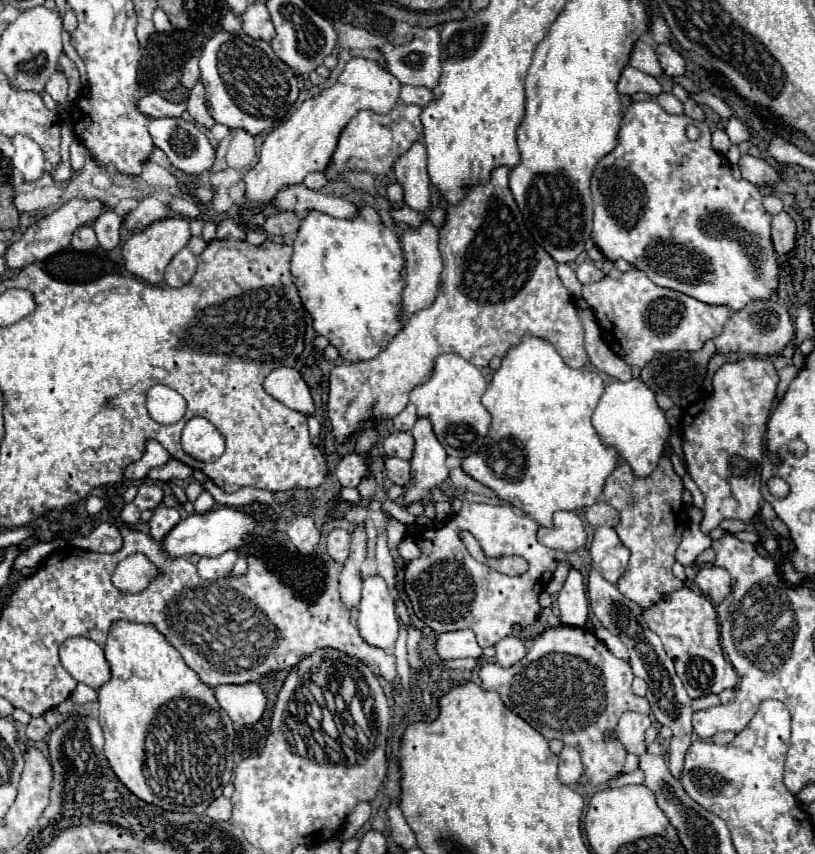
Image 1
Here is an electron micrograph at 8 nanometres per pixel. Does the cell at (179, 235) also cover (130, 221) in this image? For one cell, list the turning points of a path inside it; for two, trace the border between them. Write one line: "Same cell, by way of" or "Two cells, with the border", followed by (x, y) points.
Two cells, with the border (131, 233), (145, 229), (149, 224), (163, 218), (168, 218), (171, 214)

